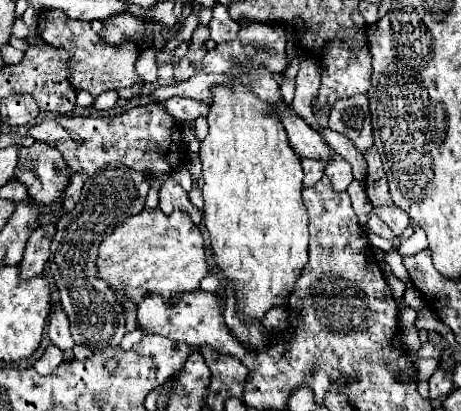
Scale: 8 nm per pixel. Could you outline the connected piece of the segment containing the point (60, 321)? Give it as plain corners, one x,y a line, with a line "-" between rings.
54,309
50,313
50,323
48,323
48,337
50,341
60,347
62,351
64,349
70,349
74,347
74,339
70,335
70,327
68,327
68,317
62,309

